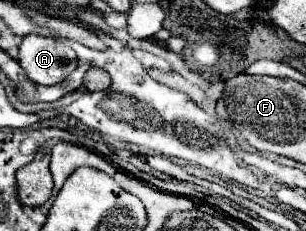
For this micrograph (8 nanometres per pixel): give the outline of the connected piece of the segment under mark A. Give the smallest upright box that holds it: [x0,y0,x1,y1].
[18,35,78,85]

